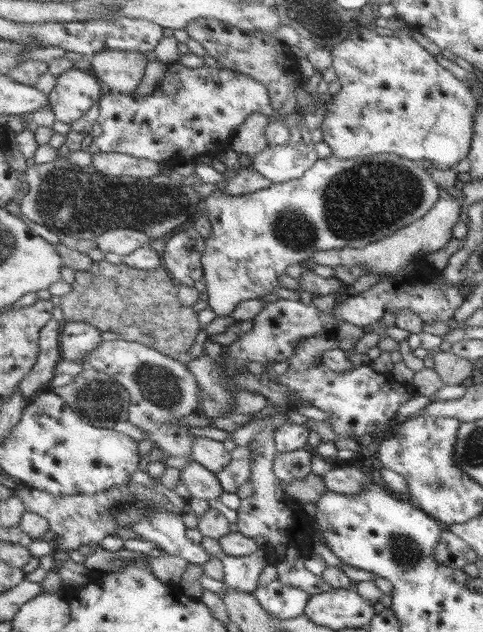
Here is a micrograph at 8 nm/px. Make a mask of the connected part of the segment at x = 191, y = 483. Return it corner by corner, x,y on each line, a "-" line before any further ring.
191,460
182,469
181,479
190,488
193,497
208,501
218,501
224,495
225,489
218,474
198,460

